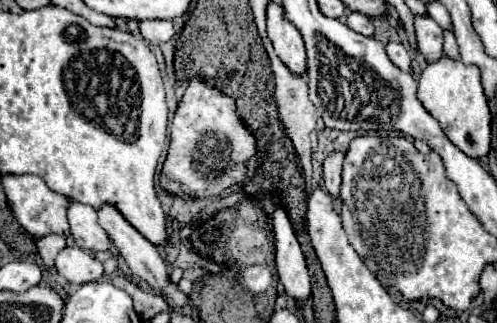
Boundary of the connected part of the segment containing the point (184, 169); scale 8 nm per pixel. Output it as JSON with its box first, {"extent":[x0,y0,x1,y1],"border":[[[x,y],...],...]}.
{"extent":[160,77,256,199],"border":[[[200,77],[190,81],[186,95],[178,103],[170,137],[172,141],[168,159],[164,161],[160,185],[184,199],[218,195],[244,181],[246,161],[256,153],[256,139],[236,115],[234,99],[222,95]]]}

